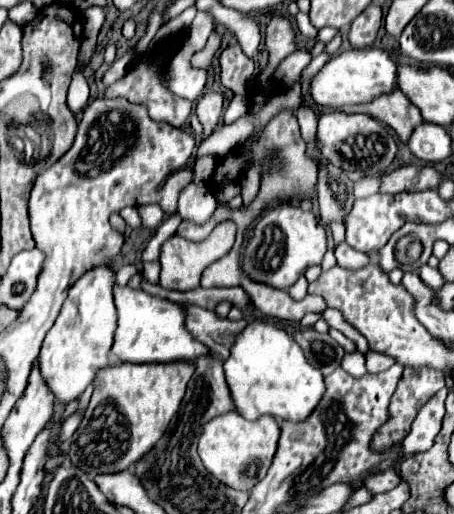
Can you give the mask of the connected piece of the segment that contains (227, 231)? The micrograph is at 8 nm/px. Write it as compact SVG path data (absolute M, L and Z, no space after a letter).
M226 220L218 224L210 236L202 242L190 242L186 238L180 236L172 236L170 240L166 240L162 244L162 254L160 254L160 264L162 264L162 272L160 272L160 286L168 288L168 290L194 290L200 286L200 276L204 272L204 268L208 268L214 260L222 258L224 254L230 252L232 244L236 238L236 224L232 220Z

